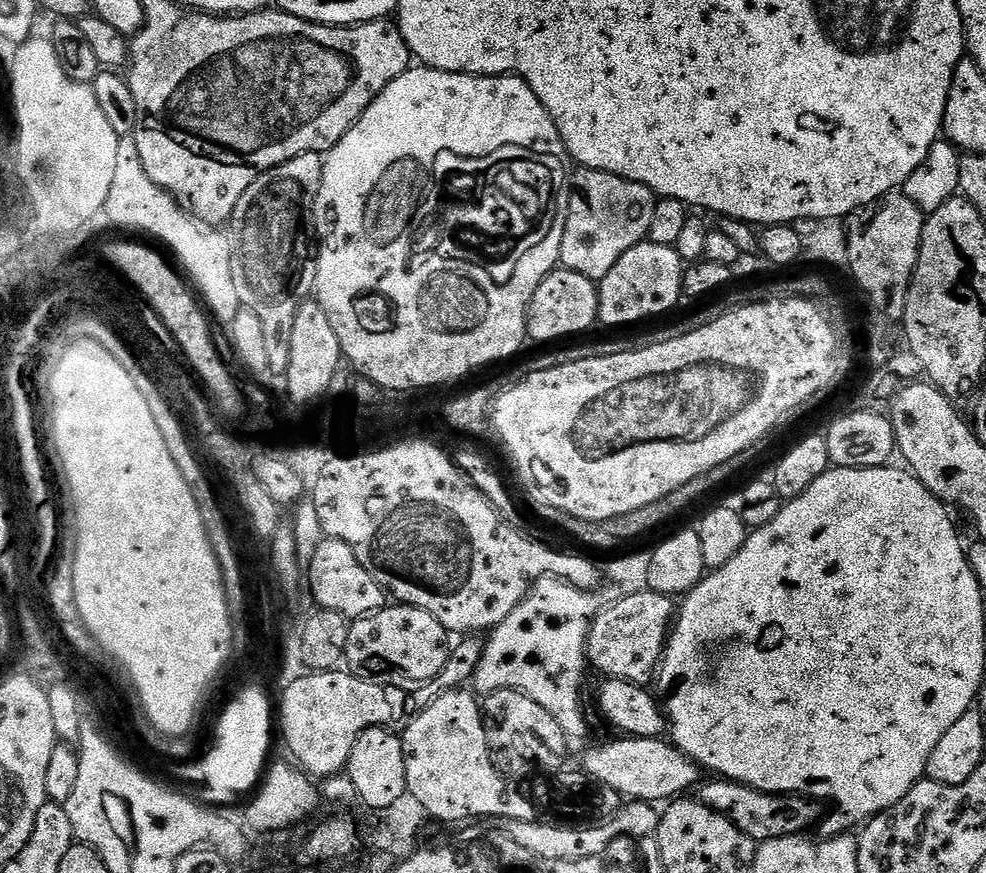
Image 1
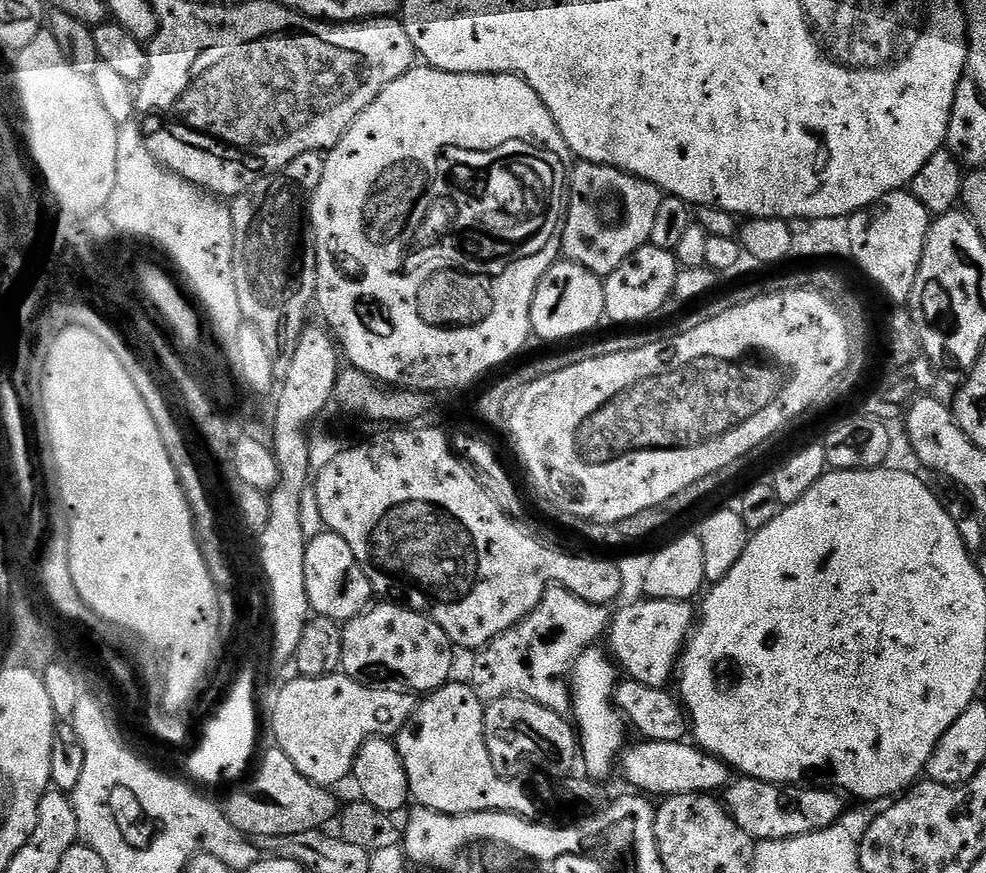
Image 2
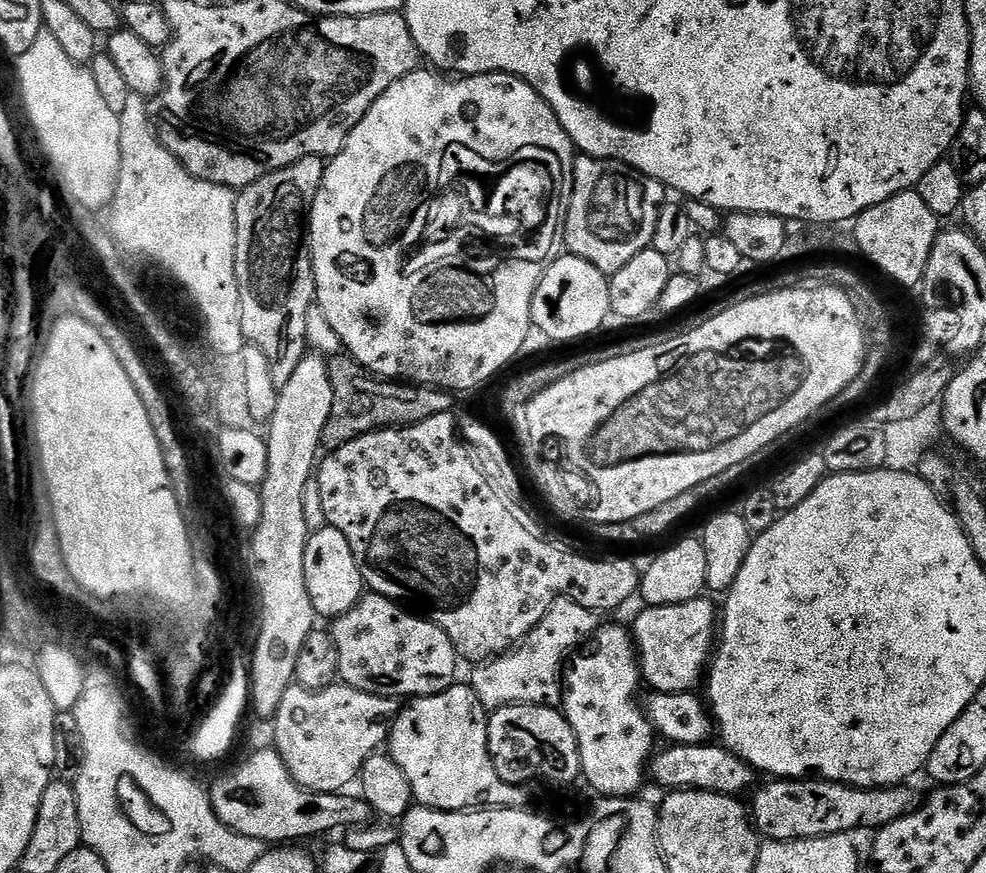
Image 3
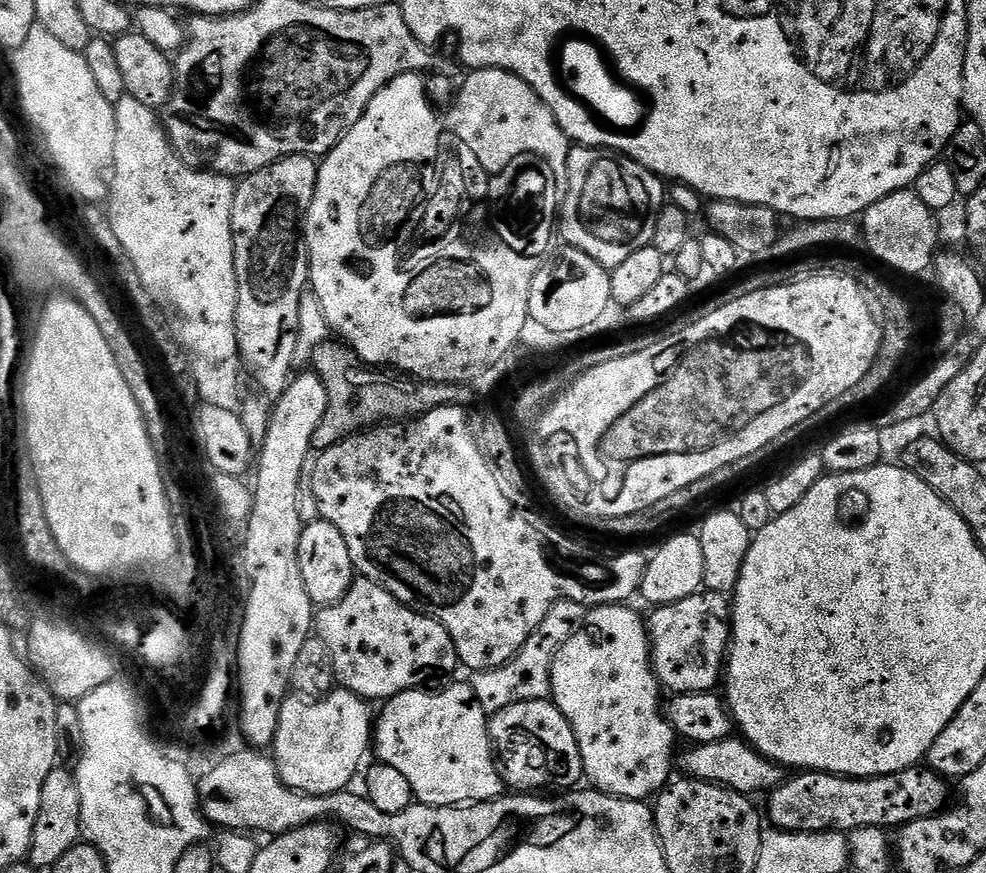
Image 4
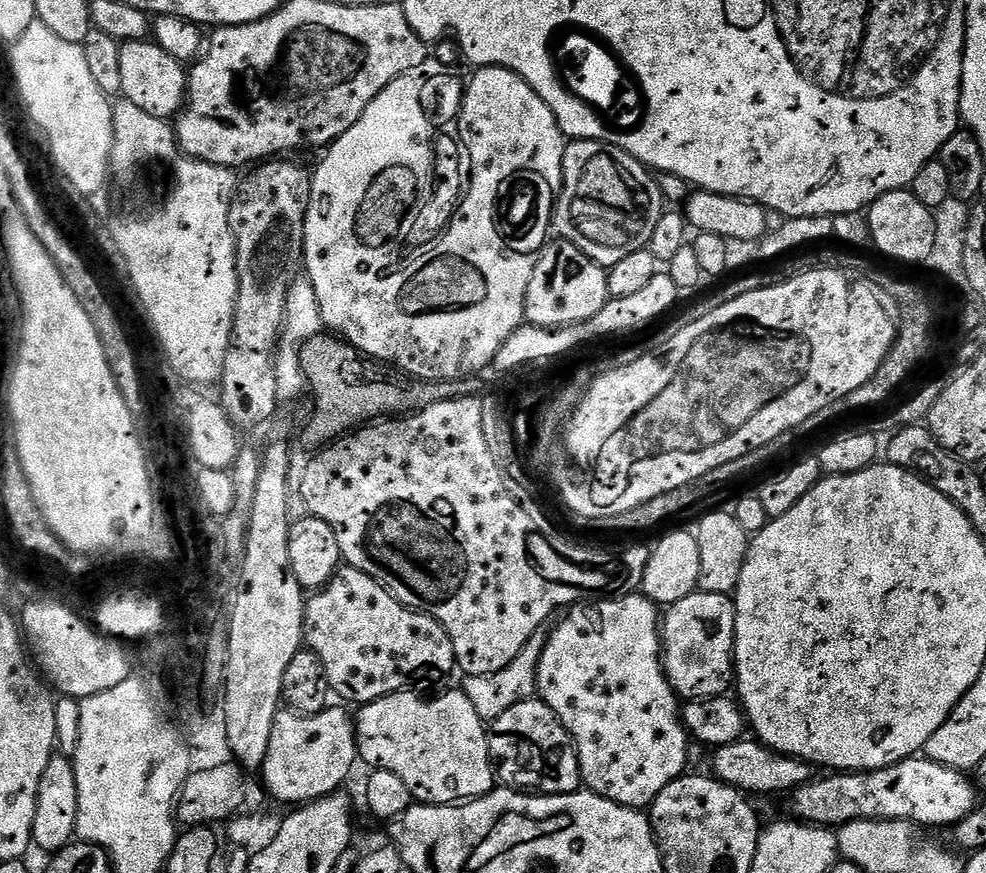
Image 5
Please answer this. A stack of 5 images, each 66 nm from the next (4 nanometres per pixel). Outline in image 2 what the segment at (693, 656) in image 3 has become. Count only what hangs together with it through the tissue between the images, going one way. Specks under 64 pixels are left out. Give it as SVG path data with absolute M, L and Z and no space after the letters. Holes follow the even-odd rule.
M636 599L640 600L611 617L606 629L607 651L623 671L628 671L627 679L642 682L642 686L668 688L694 627L693 605L687 600Z

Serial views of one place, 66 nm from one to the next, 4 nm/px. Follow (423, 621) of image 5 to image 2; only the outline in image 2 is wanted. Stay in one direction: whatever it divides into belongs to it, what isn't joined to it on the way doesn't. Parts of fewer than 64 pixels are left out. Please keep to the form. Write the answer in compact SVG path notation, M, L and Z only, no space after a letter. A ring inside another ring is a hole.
M395 602L373 603L365 612L347 621L342 628L340 666L343 675L363 684L387 685L389 672L401 680L399 683L407 691L431 694L453 679L455 654L451 638L446 630L442 630L442 626L438 626L438 622L422 612L415 612L413 608Z

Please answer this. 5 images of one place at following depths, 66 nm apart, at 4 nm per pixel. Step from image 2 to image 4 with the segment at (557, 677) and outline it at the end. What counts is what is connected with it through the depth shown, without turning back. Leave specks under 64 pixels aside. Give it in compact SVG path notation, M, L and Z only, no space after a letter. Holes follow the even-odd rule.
M559 600L550 606L546 618L538 622L538 630L526 638L526 646L518 650L518 654L510 662L506 662L501 668L495 668L489 672L473 672L470 683L476 700L482 706L485 714L501 712L506 706L514 706L518 702L527 700L547 700L552 694L552 663L556 657L556 651L579 630L584 623L586 615L585 605L573 600Z

